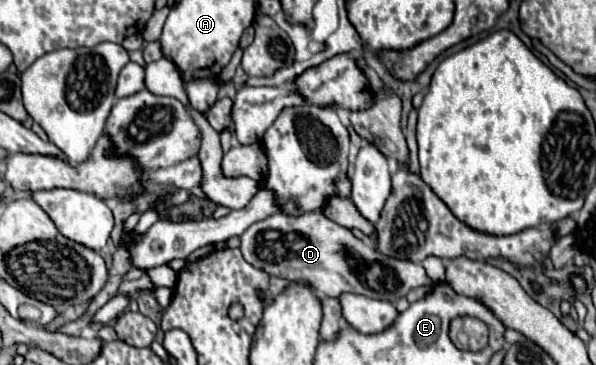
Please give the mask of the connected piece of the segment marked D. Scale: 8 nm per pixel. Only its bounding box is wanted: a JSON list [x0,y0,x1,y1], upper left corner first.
[241,212,433,302]

